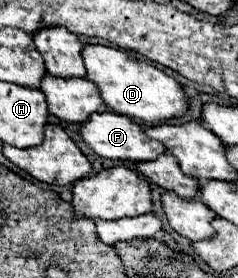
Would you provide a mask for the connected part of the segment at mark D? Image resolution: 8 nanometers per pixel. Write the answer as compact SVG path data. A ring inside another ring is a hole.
M89 43L83 47L83 61L87 69L87 79L97 83L103 103L111 107L115 113L121 113L151 125L165 119L181 117L187 109L187 97L181 85L173 77L165 75L155 65L143 59L137 59L135 55L123 49Z

